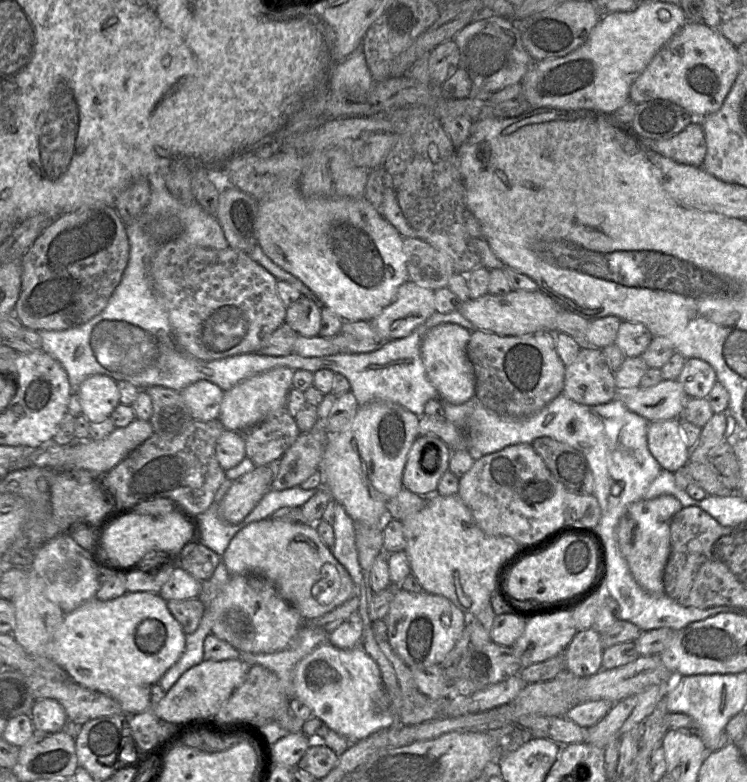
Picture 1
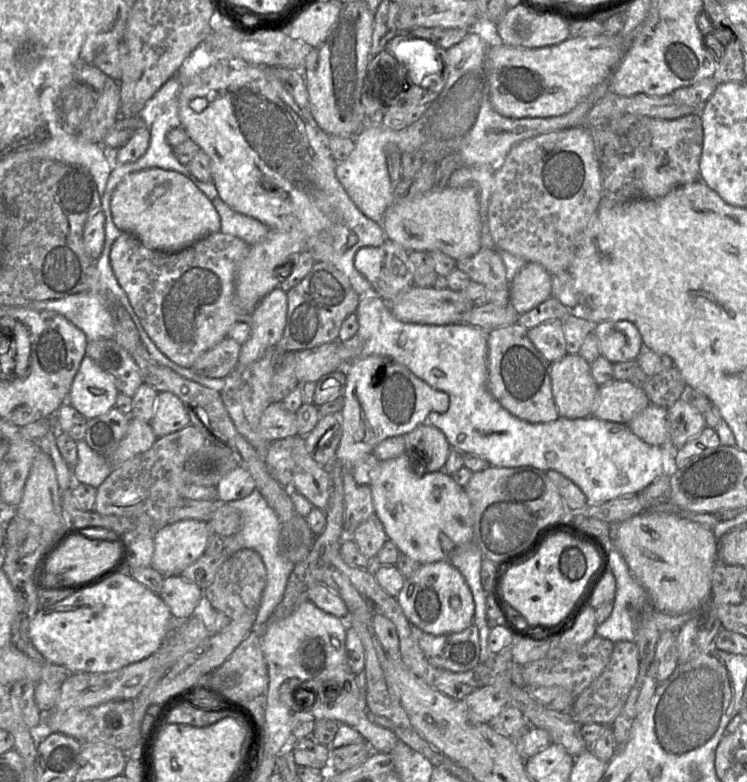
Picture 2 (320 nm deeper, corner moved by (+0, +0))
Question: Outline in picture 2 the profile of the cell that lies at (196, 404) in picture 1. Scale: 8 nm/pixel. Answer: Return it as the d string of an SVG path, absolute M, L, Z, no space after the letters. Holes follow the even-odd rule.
M160 392L150 425L157 436L179 431L190 425L190 417L182 401L171 392Z

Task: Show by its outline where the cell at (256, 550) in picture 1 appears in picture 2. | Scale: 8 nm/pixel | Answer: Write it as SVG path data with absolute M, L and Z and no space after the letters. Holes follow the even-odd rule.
M448 560L420 565L413 576L405 579L396 600L409 623L428 634L460 633L473 624L472 592L462 574Z

